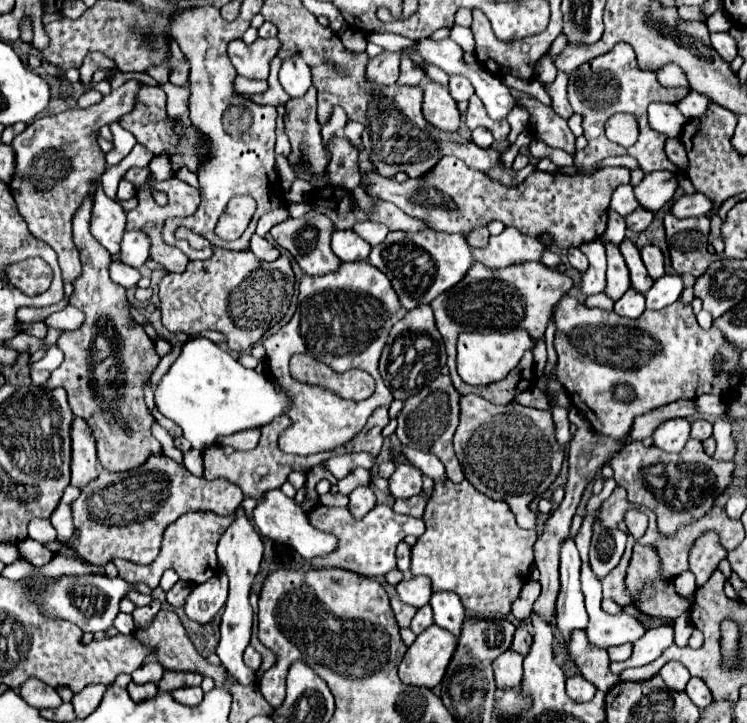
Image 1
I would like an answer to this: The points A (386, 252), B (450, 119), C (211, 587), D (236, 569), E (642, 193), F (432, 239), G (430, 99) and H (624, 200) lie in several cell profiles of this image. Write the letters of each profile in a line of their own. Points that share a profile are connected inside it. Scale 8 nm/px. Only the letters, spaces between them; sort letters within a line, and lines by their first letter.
A F
B G
C
D
E
H

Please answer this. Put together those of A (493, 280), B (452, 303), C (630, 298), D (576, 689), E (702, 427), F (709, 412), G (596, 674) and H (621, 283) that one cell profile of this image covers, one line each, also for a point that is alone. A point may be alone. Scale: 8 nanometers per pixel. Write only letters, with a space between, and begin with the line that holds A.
A B
C
D
E
F
G
H

